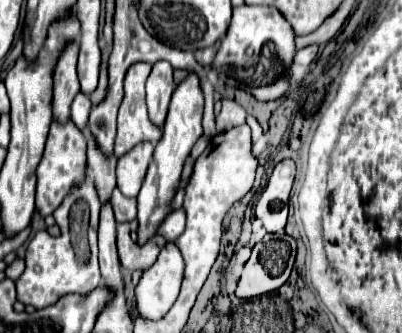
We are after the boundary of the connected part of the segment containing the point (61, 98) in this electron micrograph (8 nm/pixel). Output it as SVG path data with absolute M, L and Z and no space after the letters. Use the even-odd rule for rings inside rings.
M73 41L65 51L61 53L61 59L55 67L55 83L53 83L53 115L57 121L65 123L69 119L71 101L79 91L79 79L77 79L77 53L79 43Z

